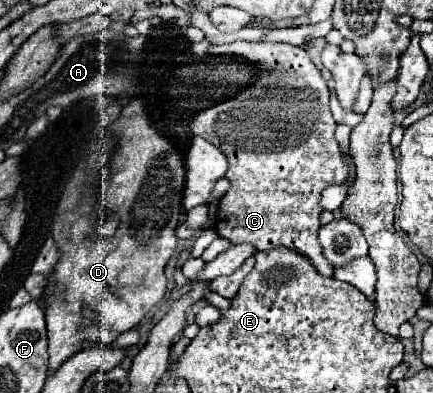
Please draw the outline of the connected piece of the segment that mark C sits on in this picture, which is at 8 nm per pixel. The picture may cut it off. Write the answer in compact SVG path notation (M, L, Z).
M232 42L210 46L208 52L244 58L260 70L260 74L252 78L252 84L248 84L244 92L198 112L190 124L192 132L220 148L230 164L226 178L230 180L232 188L220 200L220 210L216 218L218 234L228 238L232 244L252 242L256 250L272 250L280 246L294 248L296 252L302 252L302 256L306 256L310 264L314 264L320 276L334 276L334 270L330 270L330 264L318 244L322 212L320 192L328 184L342 182L348 174L348 166L344 164L340 146L334 138L336 122L328 108L330 94L326 80L322 78L320 70L312 64L302 46L270 42Z

